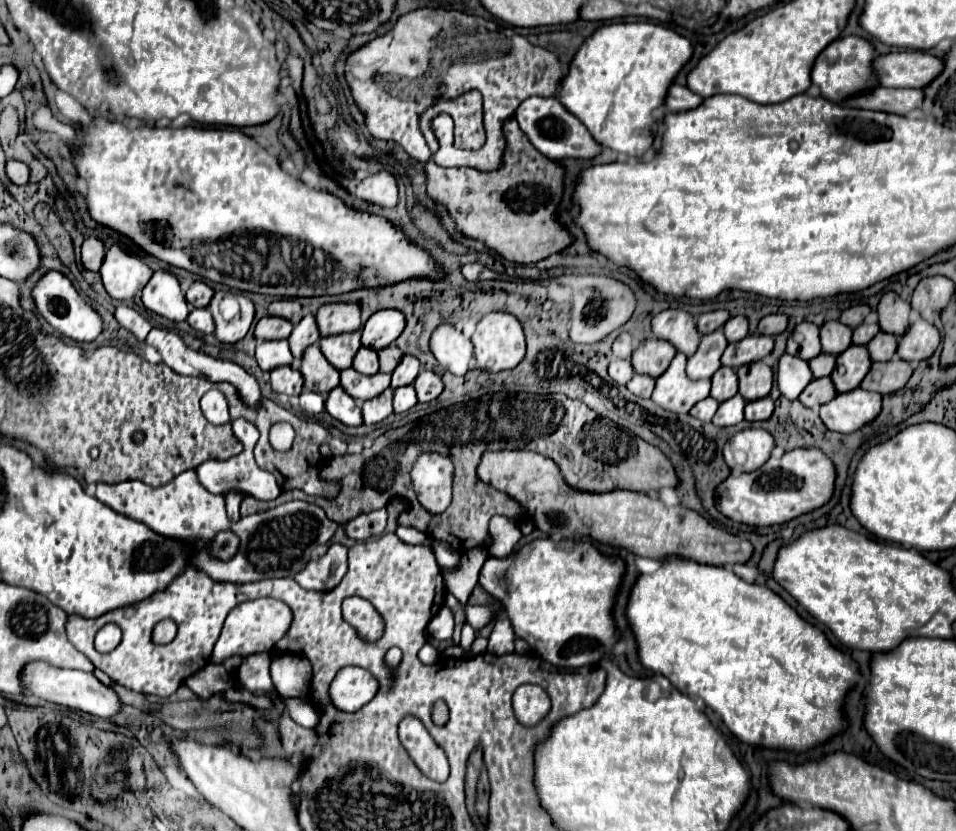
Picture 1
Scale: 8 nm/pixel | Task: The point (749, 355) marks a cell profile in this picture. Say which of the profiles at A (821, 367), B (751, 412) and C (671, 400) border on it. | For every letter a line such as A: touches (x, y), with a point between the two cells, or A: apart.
A: apart
B: apart
C: apart

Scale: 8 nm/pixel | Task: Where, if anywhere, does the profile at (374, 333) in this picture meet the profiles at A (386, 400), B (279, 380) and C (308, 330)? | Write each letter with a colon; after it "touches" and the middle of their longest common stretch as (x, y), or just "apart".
A: apart
B: apart
C: apart

